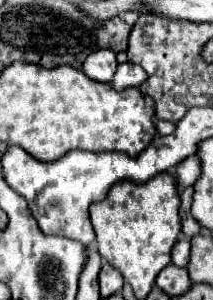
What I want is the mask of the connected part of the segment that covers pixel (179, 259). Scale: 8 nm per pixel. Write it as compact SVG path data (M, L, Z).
M183 234L179 236L177 244L173 246L171 258L173 258L175 266L187 266L189 264L189 240Z

